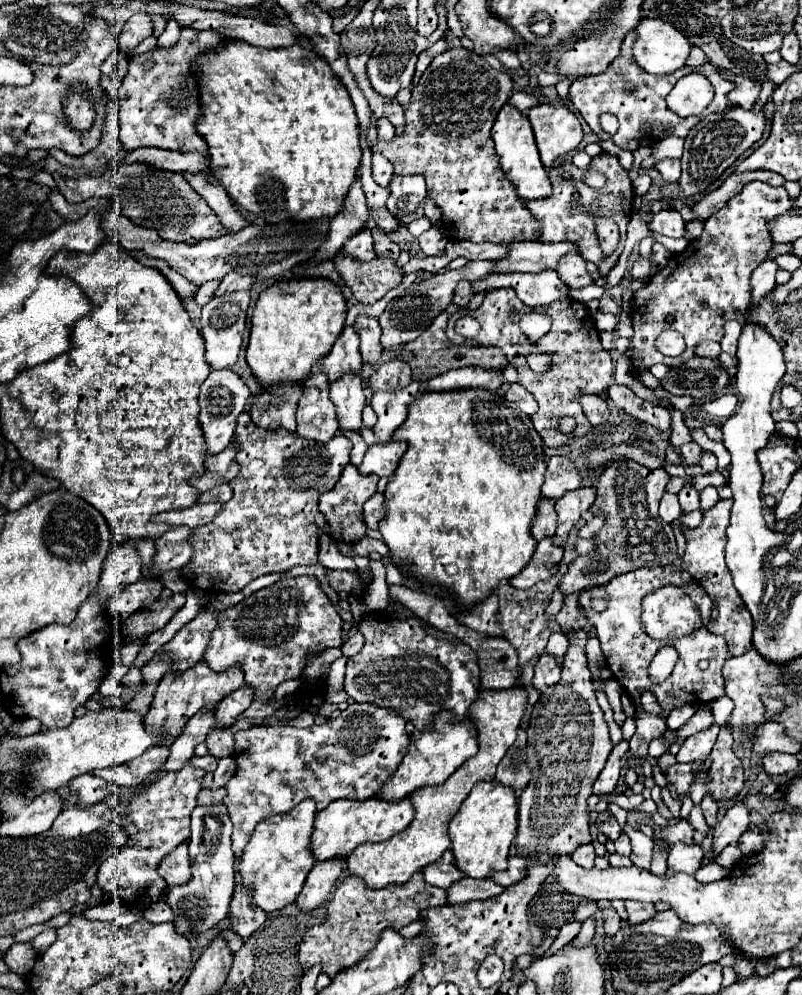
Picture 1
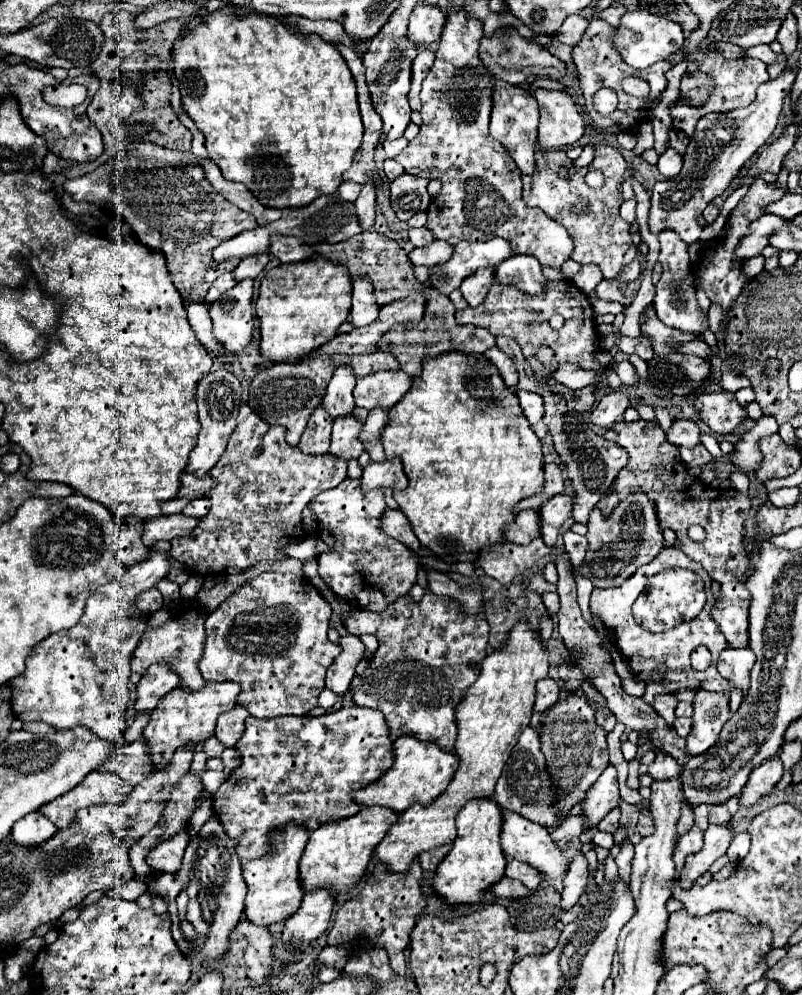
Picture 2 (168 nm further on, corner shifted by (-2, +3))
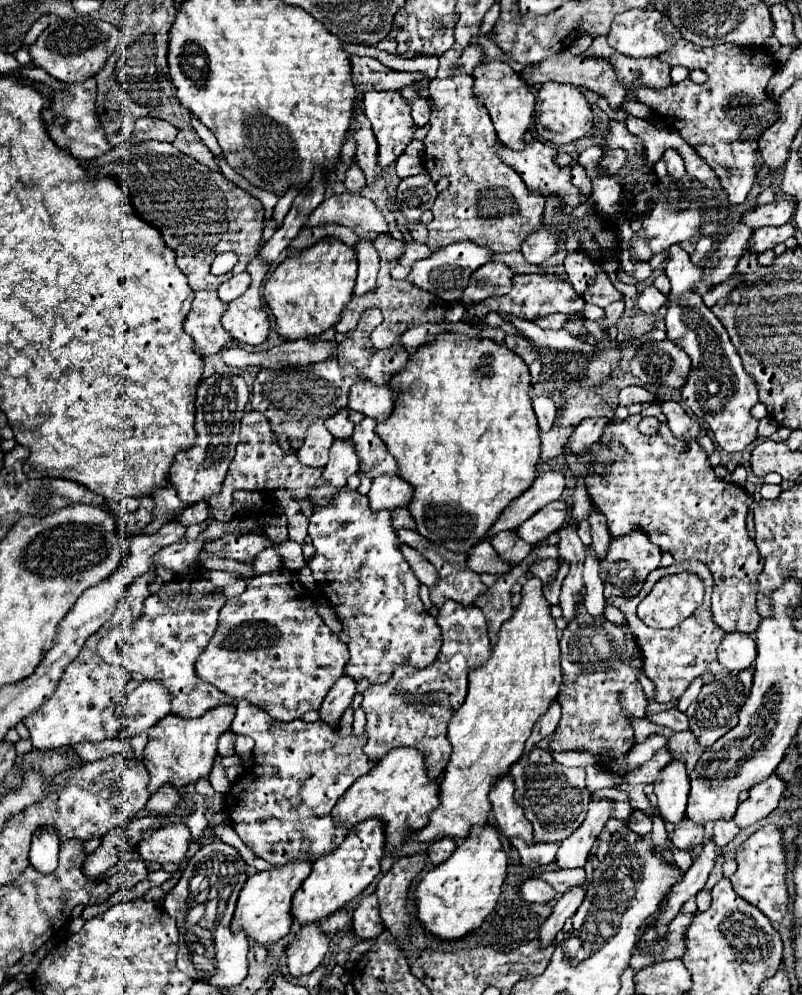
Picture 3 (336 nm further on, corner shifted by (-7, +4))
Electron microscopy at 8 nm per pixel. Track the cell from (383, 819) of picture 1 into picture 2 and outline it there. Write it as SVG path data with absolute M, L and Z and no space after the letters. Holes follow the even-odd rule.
M366 806L350 818L330 820L328 824L322 824L320 828L312 830L310 840L300 858L300 878L304 888L314 890L314 888L326 886L336 892L346 892L352 884L360 880L360 876L364 874L370 862L372 850L386 836L386 832L398 822L398 818L400 814L392 812L390 808Z

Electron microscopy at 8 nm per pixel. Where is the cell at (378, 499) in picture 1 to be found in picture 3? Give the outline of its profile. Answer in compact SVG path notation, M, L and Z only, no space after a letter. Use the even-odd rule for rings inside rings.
M401 529L401 531L397 531L397 535L399 535L399 539L401 539L403 543L407 543L407 545L413 547L413 549L417 549L423 557L427 557L427 559L435 565L435 569L437 569L437 573L439 573L439 581L437 581L435 587L429 589L429 593L431 593L431 601L433 601L433 605L435 605L437 609L439 609L447 599L453 599L453 601L457 601L457 603L461 603L461 605L467 607L467 605L473 605L477 597L485 595L487 587L481 583L481 579L479 579L479 575L477 575L475 571L467 571L465 555L463 555L463 553L453 553L453 551L445 549L443 545L435 545L435 543L423 539L423 535L419 535L417 531Z

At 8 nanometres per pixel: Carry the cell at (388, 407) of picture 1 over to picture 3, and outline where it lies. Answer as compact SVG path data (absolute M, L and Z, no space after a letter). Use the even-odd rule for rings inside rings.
M363 419L359 425L355 425L353 431L353 447L359 457L359 471L367 473L371 479L379 475L395 475L397 473L397 461L387 451L385 443L375 435L375 421Z

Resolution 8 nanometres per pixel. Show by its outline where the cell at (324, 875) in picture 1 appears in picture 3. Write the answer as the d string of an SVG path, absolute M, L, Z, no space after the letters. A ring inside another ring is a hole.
M319 923L301 927L301 937L287 949L287 973L293 977L309 975L321 965L327 951L329 939L327 935L319 935Z

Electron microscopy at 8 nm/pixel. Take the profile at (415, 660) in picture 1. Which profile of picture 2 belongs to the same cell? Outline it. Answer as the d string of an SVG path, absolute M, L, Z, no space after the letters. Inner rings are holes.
M430 590L424 592L420 602L414 602L412 596L400 596L396 602L390 604L384 612L344 612L342 622L346 624L350 634L374 634L380 642L376 654L366 662L362 674L356 674L350 692L358 706L376 708L384 712L386 724L392 732L392 740L402 734L414 734L420 740L430 740L442 746L444 750L452 750L458 726L454 710L462 702L466 690L476 682L480 674L480 662L486 658L488 648L488 624L480 616L466 616L460 610L456 600L448 600L442 596L432 594Z

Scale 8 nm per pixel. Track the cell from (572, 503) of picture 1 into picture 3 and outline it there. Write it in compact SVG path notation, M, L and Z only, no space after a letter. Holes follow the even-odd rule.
M561 499L553 501L547 507L543 507L543 511L537 511L535 515L531 515L531 519L521 523L515 529L515 533L529 545L535 545L535 543L547 539L549 535L557 533L559 527L563 525L567 513L569 513L569 505L565 501L561 501Z

